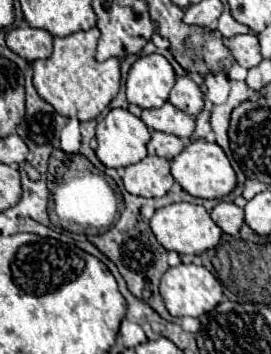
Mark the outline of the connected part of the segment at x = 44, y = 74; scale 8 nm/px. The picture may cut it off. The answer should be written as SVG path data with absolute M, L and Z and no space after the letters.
M91 28L87 32L75 32L65 38L55 38L53 54L45 60L33 62L33 86L37 94L45 102L49 102L61 116L77 118L81 122L95 120L119 92L121 86L119 60L109 58L105 62L95 62L97 38L99 38L97 28Z

